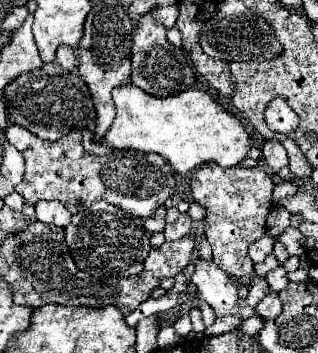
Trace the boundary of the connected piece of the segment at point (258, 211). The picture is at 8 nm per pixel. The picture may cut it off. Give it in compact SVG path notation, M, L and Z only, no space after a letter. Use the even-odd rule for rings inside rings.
M209 162L193 172L191 176L191 194L193 200L205 208L205 238L213 248L213 260L227 274L233 274L241 280L251 280L249 296L241 300L242 306L255 306L265 294L269 294L265 280L255 280L251 276L253 262L247 254L251 242L259 240L265 234L265 220L273 208L271 200L273 180L265 168L223 168L215 162Z

